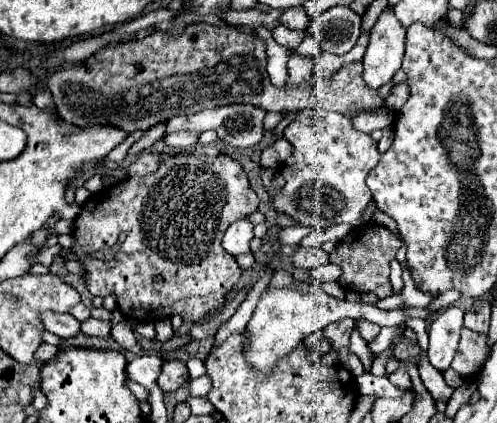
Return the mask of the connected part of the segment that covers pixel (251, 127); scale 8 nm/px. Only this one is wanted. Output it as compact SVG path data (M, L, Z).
M224 105L224 107L216 107L216 109L202 109L198 113L192 115L178 115L172 117L166 123L166 133L172 131L194 131L194 133L202 133L202 131L216 131L218 139L224 141L230 147L236 149L248 149L254 147L262 141L264 137L264 117L266 117L266 109L256 107L256 105Z

